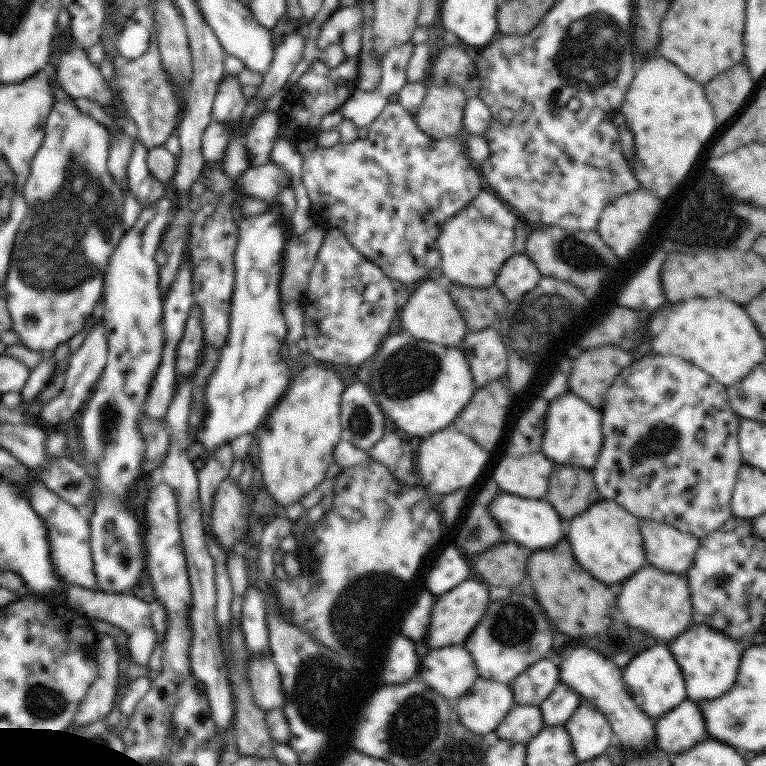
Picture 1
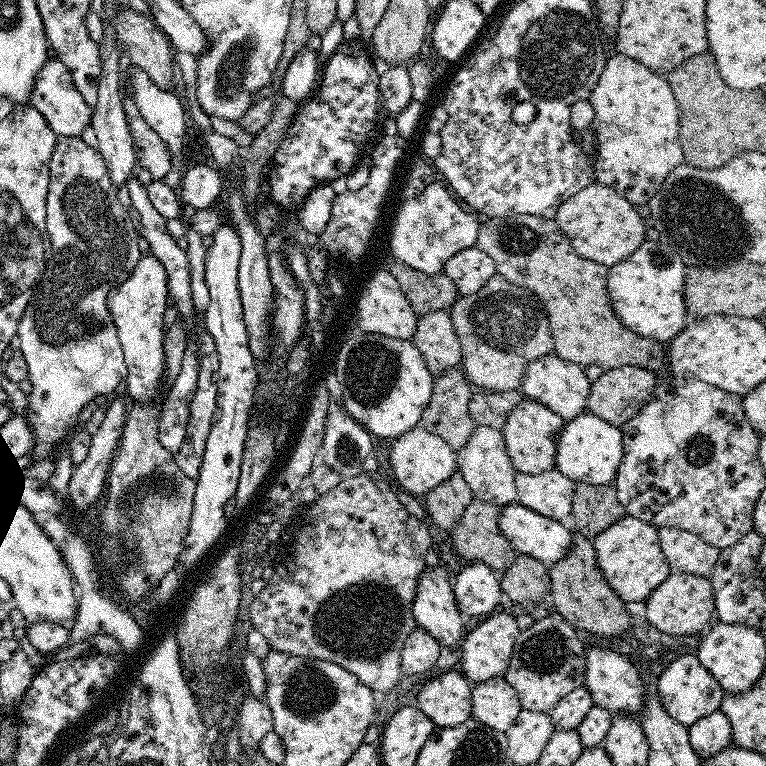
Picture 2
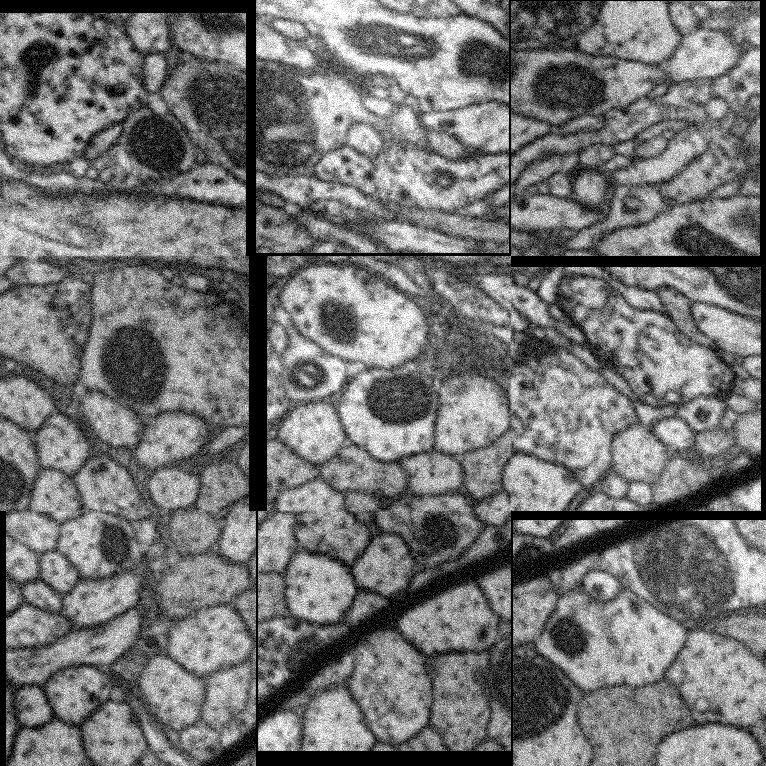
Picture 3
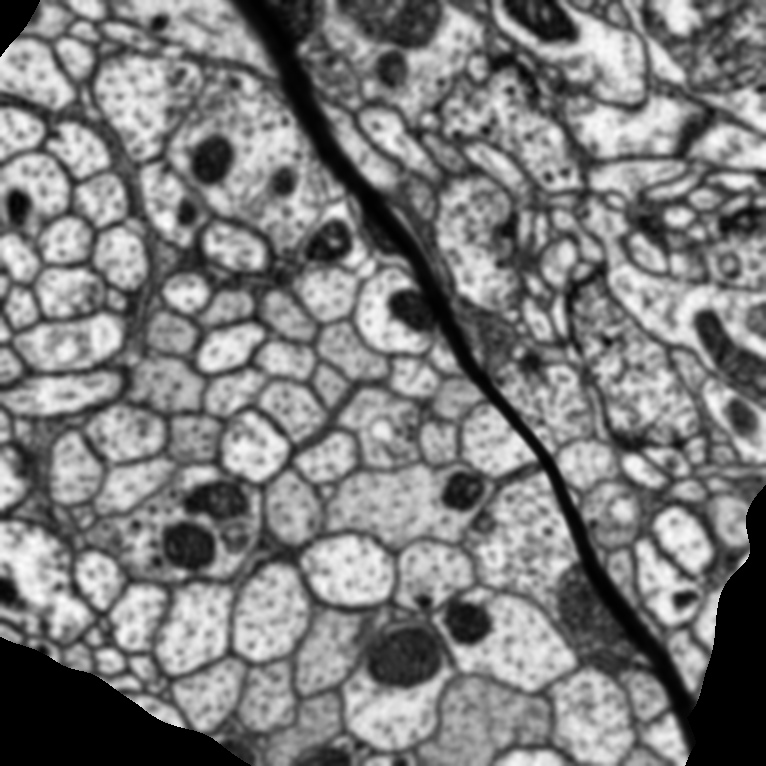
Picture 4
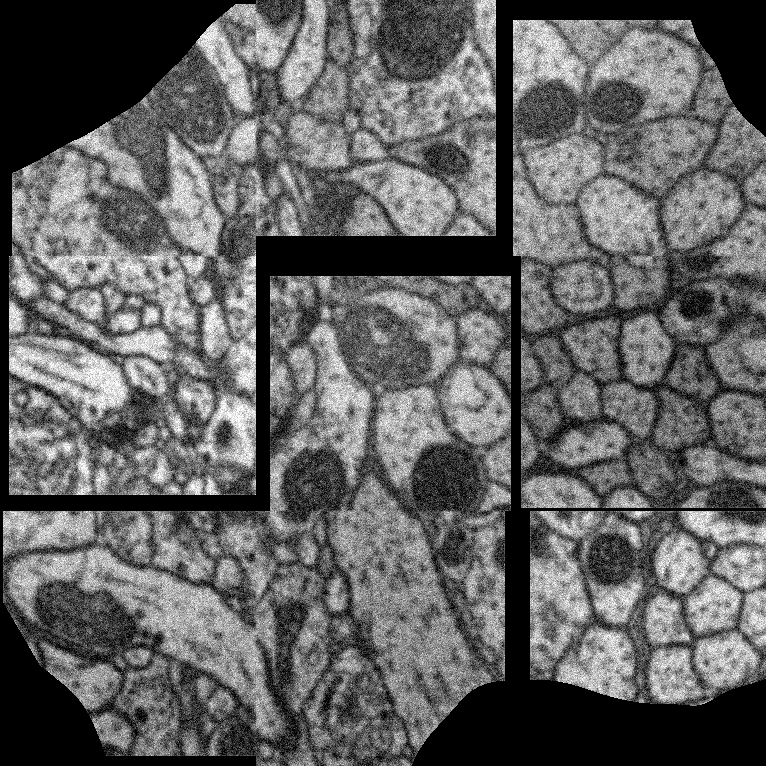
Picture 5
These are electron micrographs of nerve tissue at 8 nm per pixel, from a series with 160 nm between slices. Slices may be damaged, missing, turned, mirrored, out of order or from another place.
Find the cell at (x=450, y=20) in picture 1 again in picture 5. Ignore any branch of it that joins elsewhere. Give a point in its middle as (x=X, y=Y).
(x=268, y=8)

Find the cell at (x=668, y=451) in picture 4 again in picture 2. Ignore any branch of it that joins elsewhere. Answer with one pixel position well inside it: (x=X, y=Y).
(x=396, y=87)

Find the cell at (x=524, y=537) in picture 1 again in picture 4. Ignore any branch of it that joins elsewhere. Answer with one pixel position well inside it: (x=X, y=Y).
(x=231, y=346)

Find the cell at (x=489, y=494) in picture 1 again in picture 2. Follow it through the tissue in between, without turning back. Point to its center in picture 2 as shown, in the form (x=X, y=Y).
(x=477, y=537)

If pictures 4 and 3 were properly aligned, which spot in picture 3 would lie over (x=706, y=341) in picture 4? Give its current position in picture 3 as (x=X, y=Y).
(x=684, y=277)

